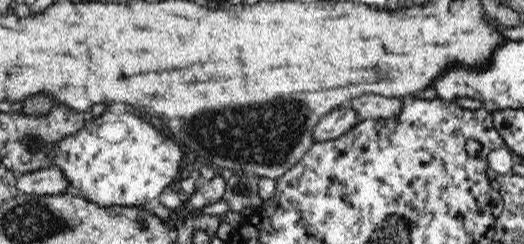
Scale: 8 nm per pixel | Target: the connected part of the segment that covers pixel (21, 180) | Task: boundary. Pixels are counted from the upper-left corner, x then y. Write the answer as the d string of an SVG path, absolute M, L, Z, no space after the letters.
M56 166L18 176L18 192L38 196L60 196L68 192L68 180L64 172Z

